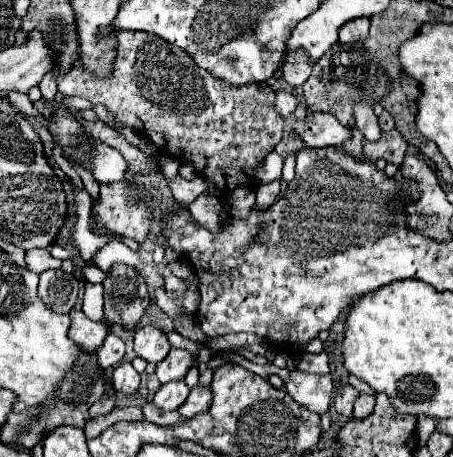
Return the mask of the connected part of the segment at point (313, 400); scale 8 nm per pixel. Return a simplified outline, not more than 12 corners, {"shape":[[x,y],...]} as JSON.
{"shape":[[289,370],[285,390],[299,406],[321,416],[329,408],[329,374]]}

